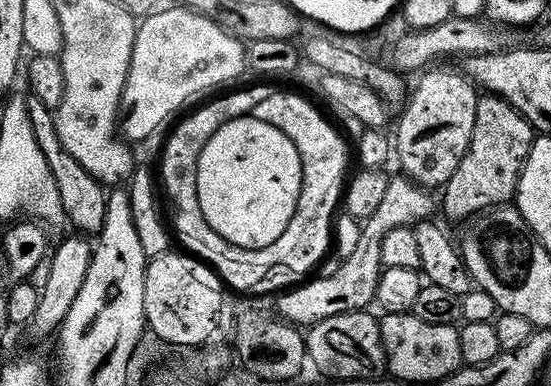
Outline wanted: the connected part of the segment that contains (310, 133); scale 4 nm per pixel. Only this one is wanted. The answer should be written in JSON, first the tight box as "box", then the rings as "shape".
{"box":[200,91,350,273],"shape":[[[269,91],[266,99],[262,99],[252,108],[251,116],[262,119],[262,123],[270,123],[274,127],[278,127],[278,131],[282,131],[282,135],[286,135],[286,139],[290,139],[294,143],[294,147],[298,147],[298,155],[302,163],[302,187],[298,195],[298,203],[294,207],[294,215],[290,215],[290,223],[286,223],[286,231],[282,231],[282,235],[278,235],[278,239],[274,239],[274,243],[266,243],[266,247],[258,247],[257,249],[243,249],[226,239],[222,239],[222,235],[218,235],[218,231],[214,231],[214,227],[210,227],[206,223],[204,224],[204,243],[200,249],[205,248],[211,254],[219,254],[222,258],[230,259],[230,263],[265,266],[270,271],[276,269],[275,265],[285,265],[292,273],[304,273],[307,269],[314,268],[323,259],[324,252],[327,249],[329,252],[330,242],[334,237],[334,218],[337,216],[338,206],[344,196],[346,178],[350,173],[350,168],[348,169],[348,145],[340,138],[340,135],[342,136],[341,130],[339,128],[336,130],[320,114],[319,107],[314,102],[307,101],[300,93]]]}

